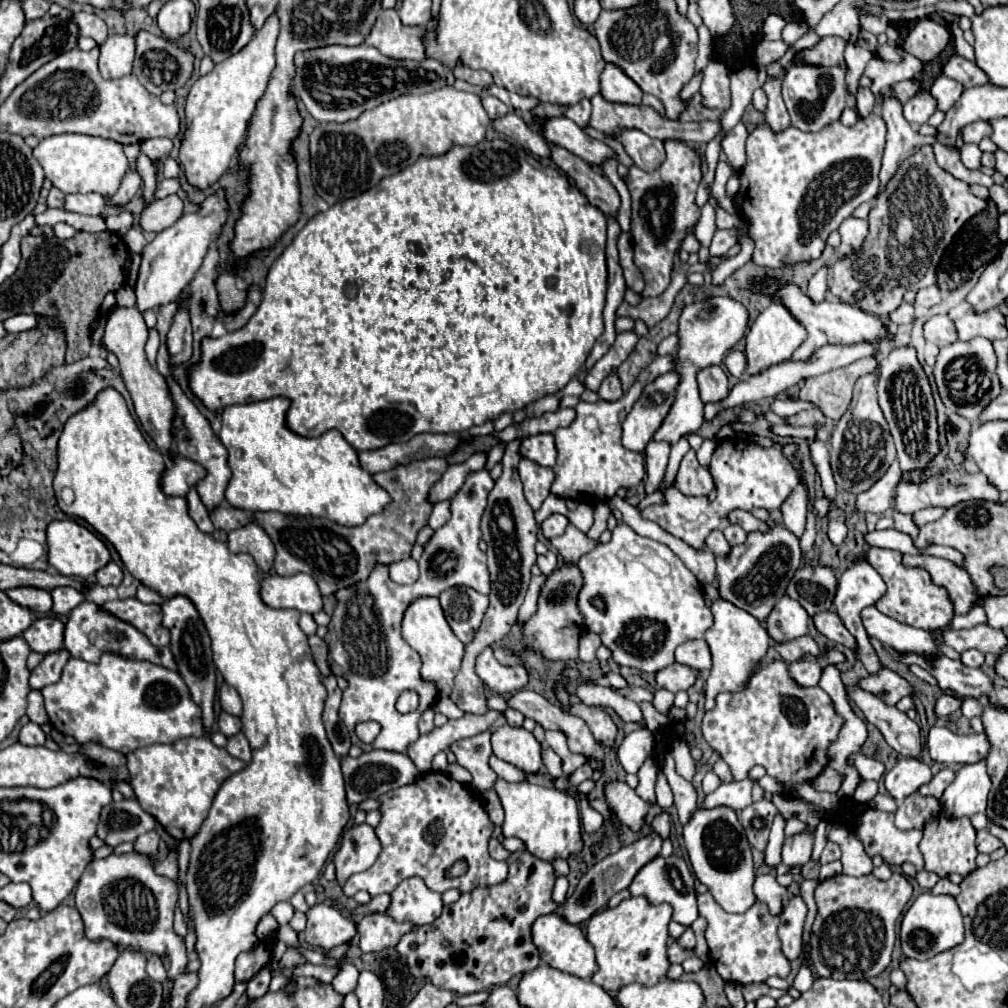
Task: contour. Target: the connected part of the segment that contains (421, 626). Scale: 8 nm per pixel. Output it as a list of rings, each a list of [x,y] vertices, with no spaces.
[[[417,598],[407,608],[405,620],[403,620],[403,638],[421,656],[421,662],[423,662],[421,678],[425,682],[435,682],[439,696],[449,696],[453,690],[453,678],[457,676],[457,672],[461,668],[465,646],[453,634],[447,620],[443,618],[443,610],[441,610],[441,604],[437,598]]]

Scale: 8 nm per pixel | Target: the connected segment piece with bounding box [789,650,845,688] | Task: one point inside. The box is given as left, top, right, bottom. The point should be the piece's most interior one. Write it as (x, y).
(807, 672)

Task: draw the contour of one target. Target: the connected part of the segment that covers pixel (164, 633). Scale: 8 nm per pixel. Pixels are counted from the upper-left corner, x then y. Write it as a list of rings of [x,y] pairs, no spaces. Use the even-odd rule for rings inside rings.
[[[127,598],[105,602],[101,610],[135,626],[149,638],[151,644],[169,646],[169,630],[161,624],[161,608],[157,604],[143,604],[137,598]]]

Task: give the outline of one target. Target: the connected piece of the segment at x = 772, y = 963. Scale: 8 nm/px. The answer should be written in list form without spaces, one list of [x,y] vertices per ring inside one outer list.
[[[709,892],[697,896],[697,902],[699,902],[699,914],[707,920],[705,940],[709,946],[711,964],[717,968],[719,976],[725,982],[753,984],[753,982],[765,982],[769,976],[779,978],[789,976],[791,964],[781,952],[781,942],[777,936],[779,918],[769,914],[765,902],[755,902],[753,908],[749,908],[743,914],[725,912]]]

